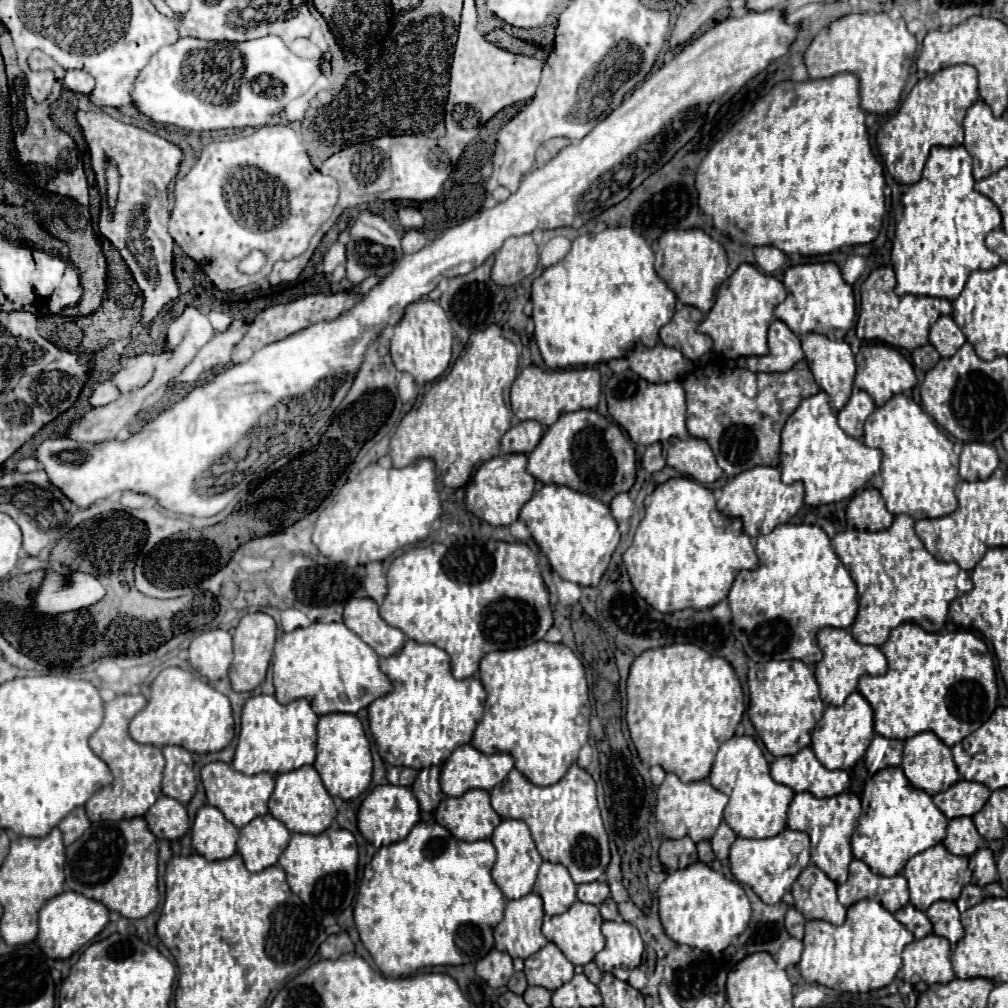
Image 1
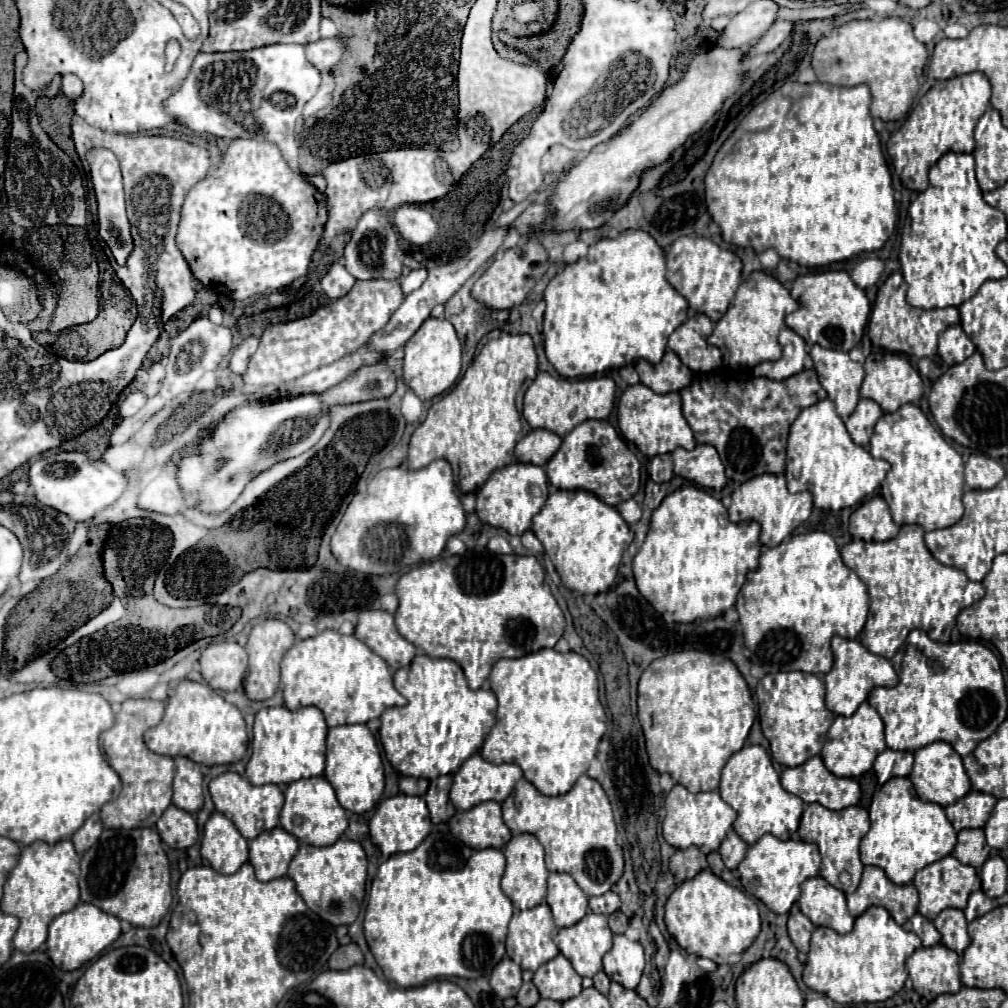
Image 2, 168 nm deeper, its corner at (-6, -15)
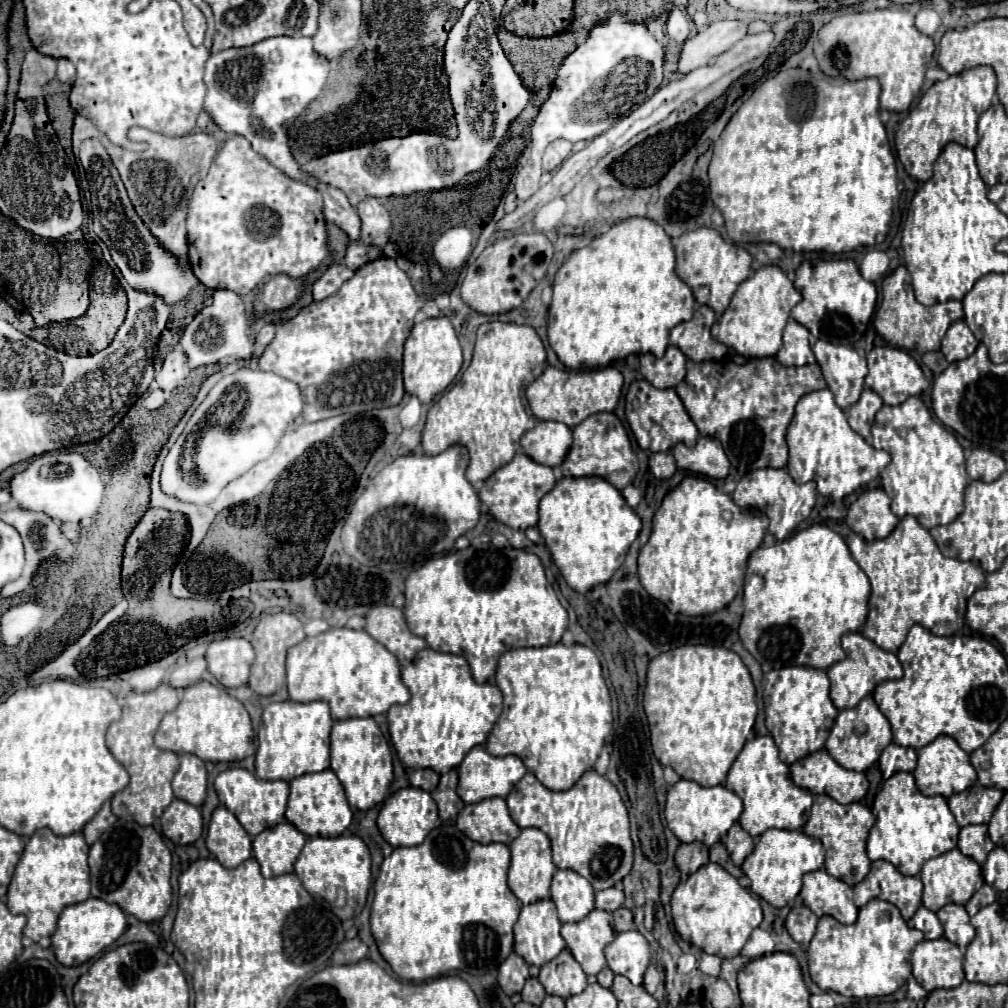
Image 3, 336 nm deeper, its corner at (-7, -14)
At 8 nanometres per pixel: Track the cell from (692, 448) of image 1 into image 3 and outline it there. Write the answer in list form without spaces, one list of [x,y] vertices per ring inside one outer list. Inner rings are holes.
[[[698,438],[698,444],[694,448],[688,448],[684,444],[676,444],[672,448],[676,466],[680,470],[688,470],[692,474],[700,474],[706,478],[726,478],[730,470],[730,462],[724,454],[724,448],[714,438]]]

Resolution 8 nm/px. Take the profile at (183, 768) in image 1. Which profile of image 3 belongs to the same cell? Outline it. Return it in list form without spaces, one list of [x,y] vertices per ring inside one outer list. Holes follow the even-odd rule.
[[[182,754],[180,756],[180,768],[172,780],[174,796],[192,804],[202,806],[206,798],[206,770],[204,762],[194,754]]]

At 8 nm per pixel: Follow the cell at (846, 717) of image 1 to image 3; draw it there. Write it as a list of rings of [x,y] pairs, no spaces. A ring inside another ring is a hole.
[[[866,696],[856,708],[838,712],[836,722],[834,722],[832,730],[830,730],[830,736],[826,740],[826,750],[846,770],[860,770],[860,772],[864,772],[880,758],[880,750],[884,750],[884,746],[888,746],[890,742],[892,742],[890,722],[878,710],[874,698]]]

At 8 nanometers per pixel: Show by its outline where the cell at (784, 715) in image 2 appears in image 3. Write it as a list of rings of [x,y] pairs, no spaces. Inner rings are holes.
[[[785,666],[766,673],[763,684],[765,724],[780,750],[780,760],[786,764],[794,764],[796,760],[824,748],[824,742],[838,714],[838,708],[828,696],[830,680],[826,676],[826,670]]]

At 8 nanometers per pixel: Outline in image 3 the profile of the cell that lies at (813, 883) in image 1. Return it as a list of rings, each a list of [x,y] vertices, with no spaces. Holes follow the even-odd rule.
[[[824,868],[804,876],[800,898],[818,918],[832,916],[840,924],[856,922],[858,908],[852,902],[852,888],[846,882],[830,876]]]

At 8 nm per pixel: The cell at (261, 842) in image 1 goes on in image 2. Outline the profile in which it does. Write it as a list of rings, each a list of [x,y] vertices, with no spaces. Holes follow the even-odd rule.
[[[275,827],[249,841],[249,863],[255,867],[259,881],[271,881],[287,873],[297,849],[299,839],[283,827]]]

